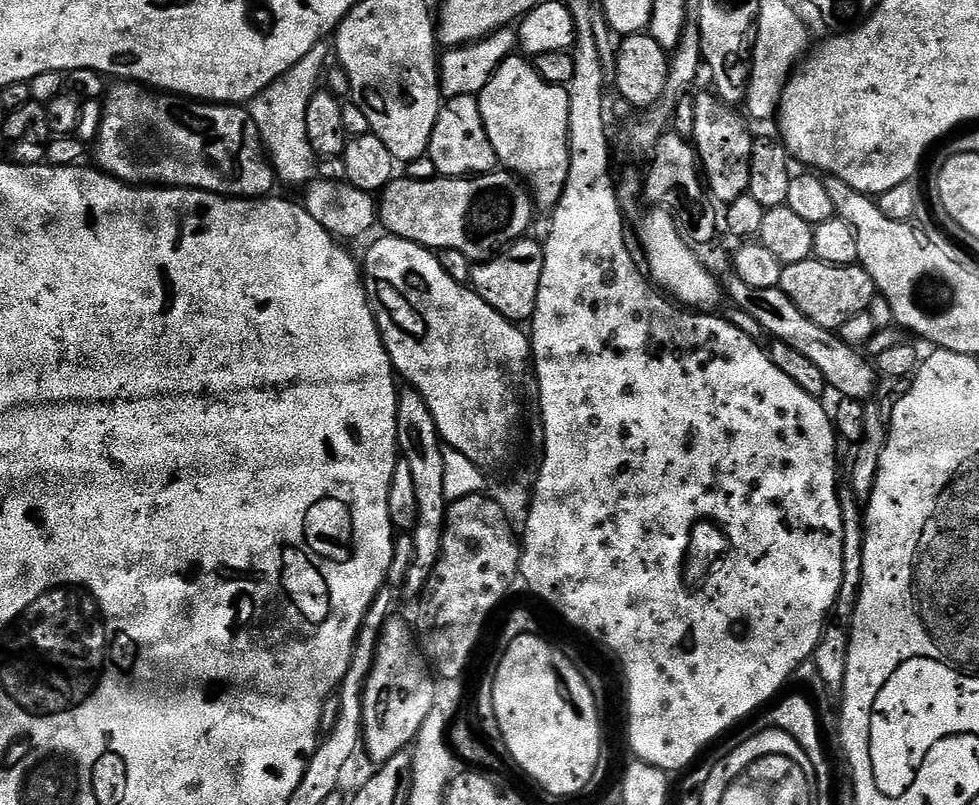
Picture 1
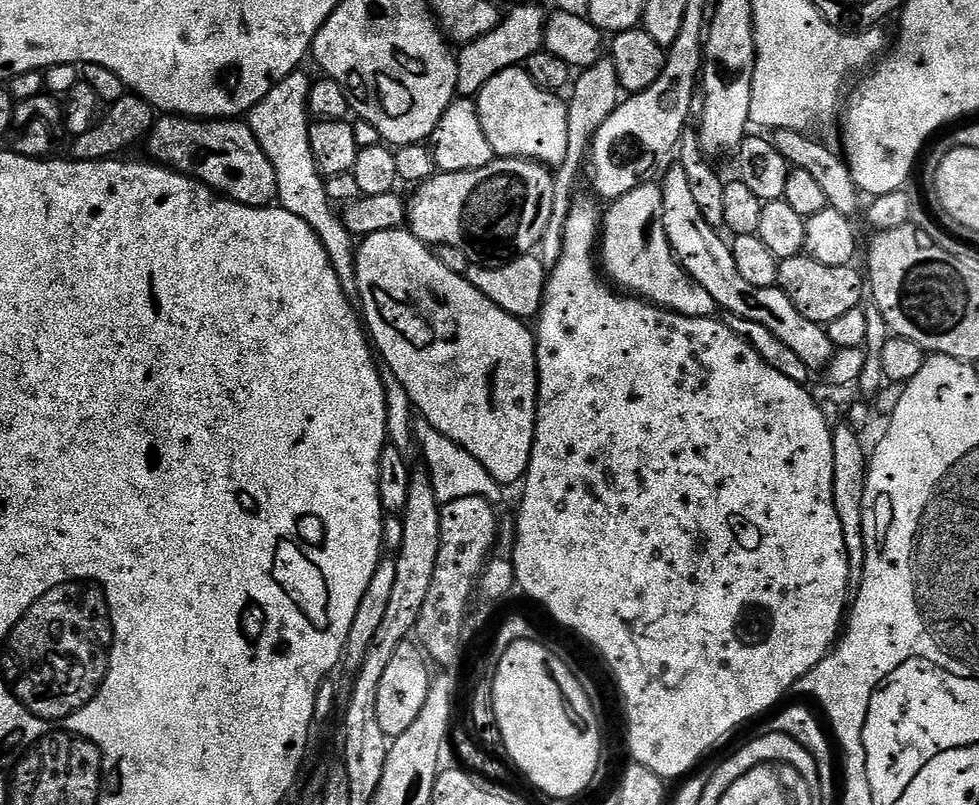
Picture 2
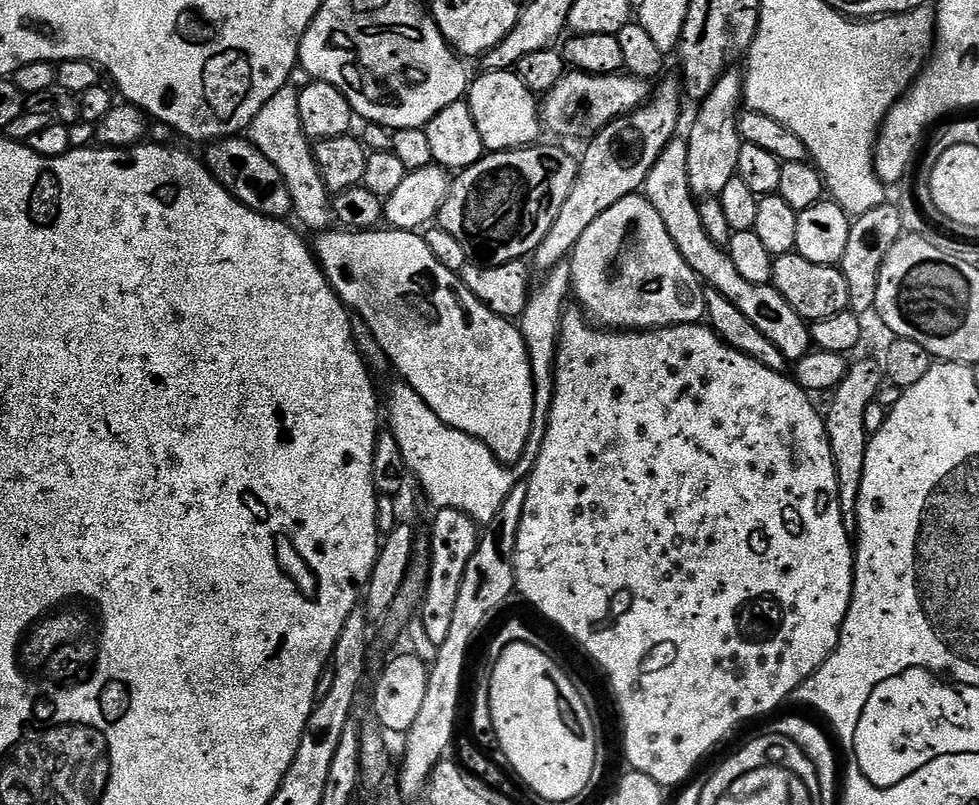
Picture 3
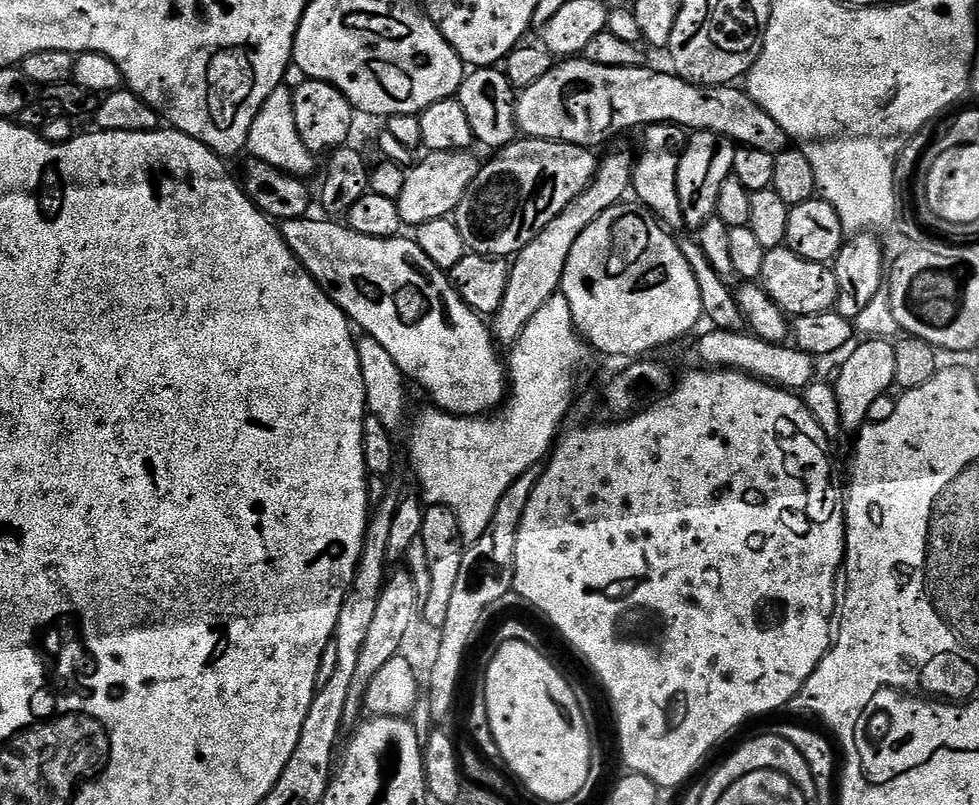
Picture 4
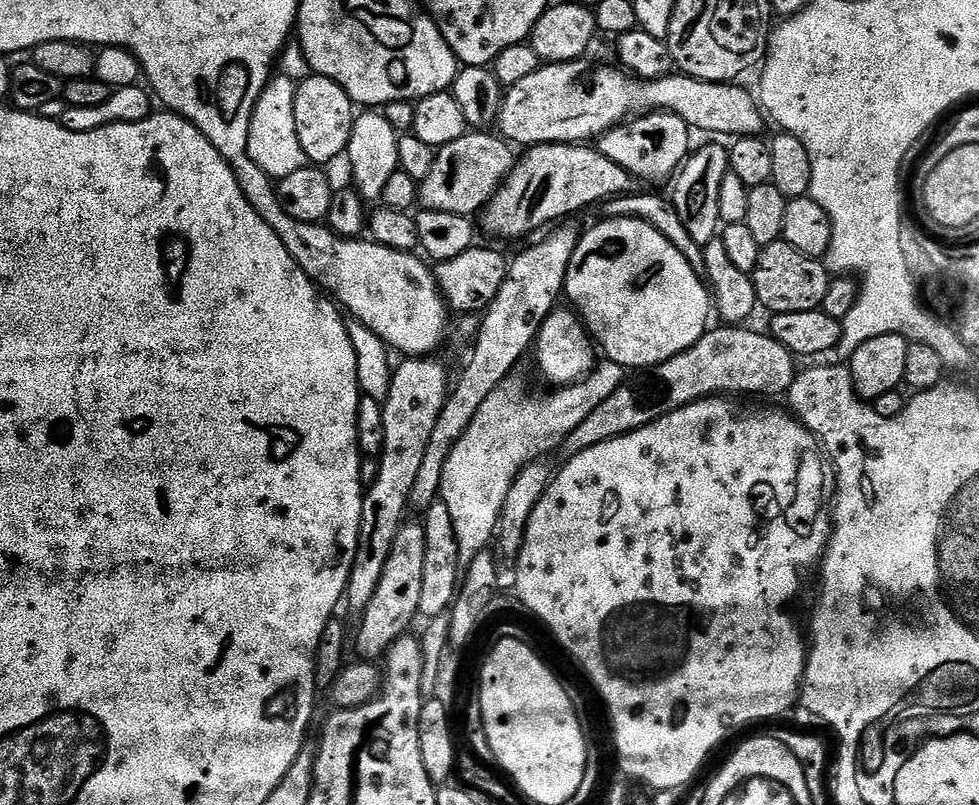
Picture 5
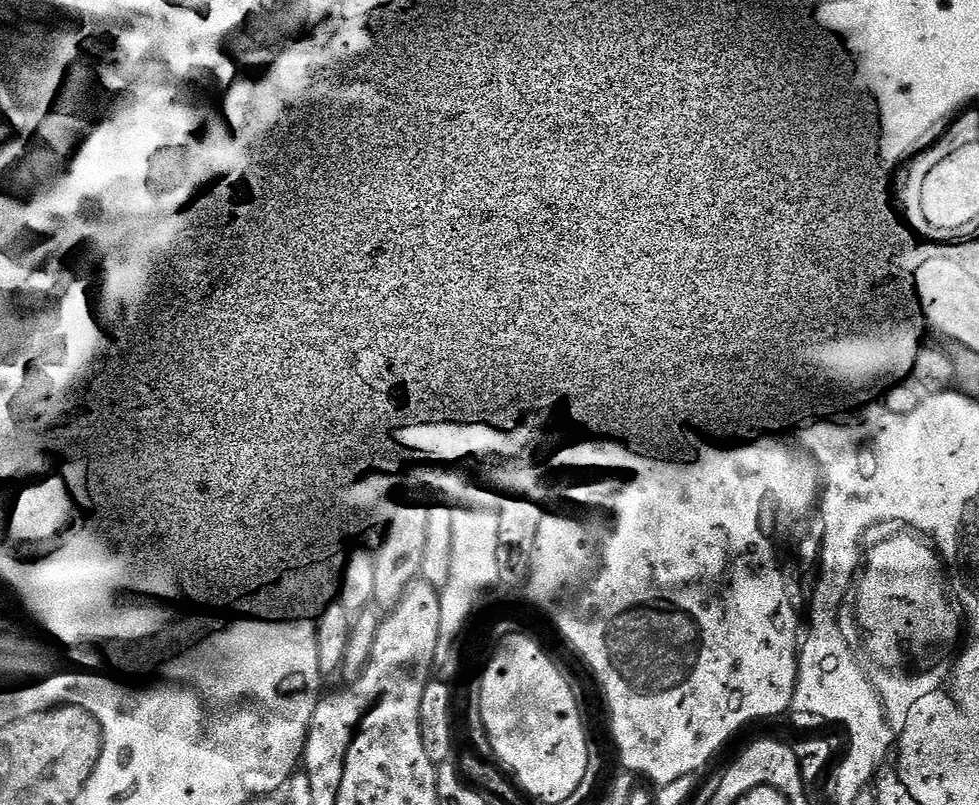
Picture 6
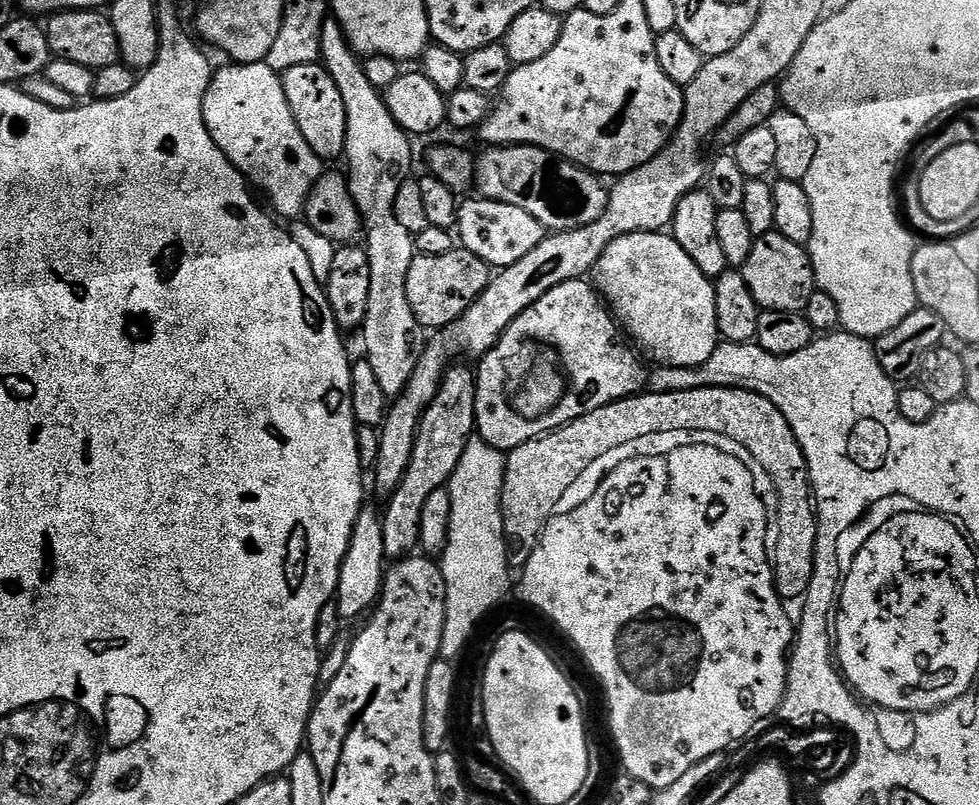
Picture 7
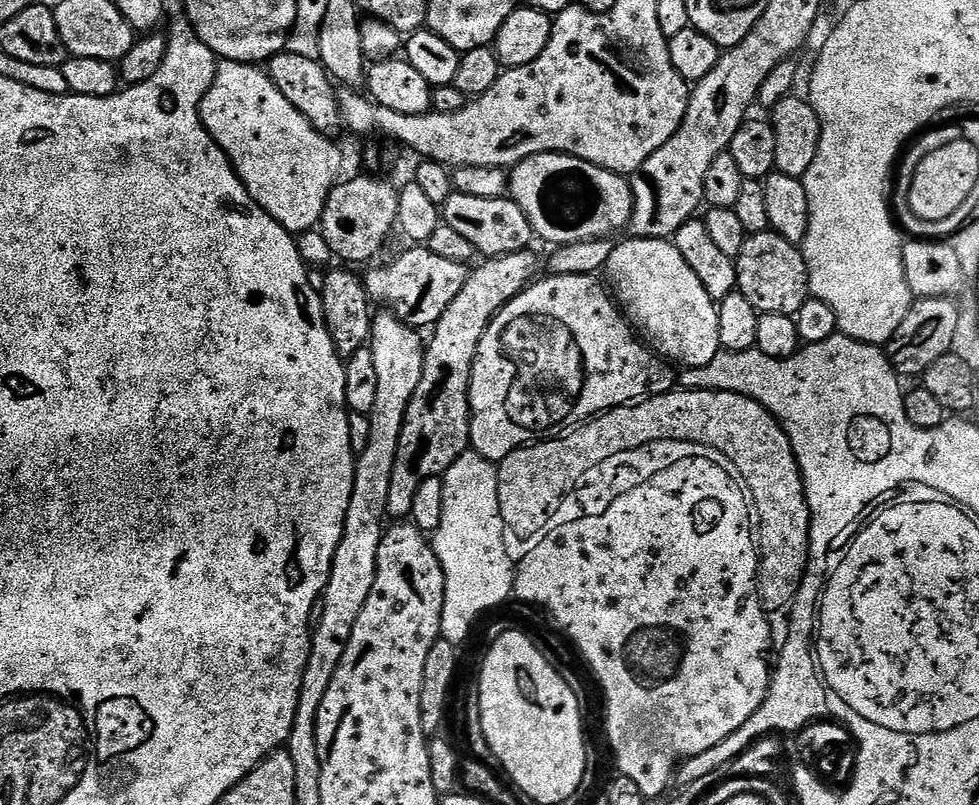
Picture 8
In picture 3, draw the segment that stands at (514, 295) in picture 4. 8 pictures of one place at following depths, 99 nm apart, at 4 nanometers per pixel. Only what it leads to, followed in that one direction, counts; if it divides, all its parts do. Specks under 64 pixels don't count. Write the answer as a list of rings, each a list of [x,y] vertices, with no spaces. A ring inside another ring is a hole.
[[[663,80],[655,85],[654,91],[636,111],[628,113],[625,120],[612,120],[598,135],[587,141],[585,148],[588,149],[584,157],[579,157],[570,198],[562,202],[562,210],[558,210],[554,226],[550,226],[546,238],[542,238],[536,247],[534,261],[540,270],[561,263],[600,214],[604,214],[616,202],[621,202],[622,198],[643,189],[650,170],[654,170],[654,162],[658,162],[662,150],[666,150],[666,146],[677,135],[676,127],[680,124],[681,81]]]

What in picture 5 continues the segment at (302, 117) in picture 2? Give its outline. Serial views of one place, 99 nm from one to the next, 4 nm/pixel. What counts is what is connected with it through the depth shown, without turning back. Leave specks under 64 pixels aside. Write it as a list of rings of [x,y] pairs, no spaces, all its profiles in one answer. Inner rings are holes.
[[[298,44],[287,45],[278,61],[278,70],[285,75],[273,75],[262,90],[252,111],[250,134],[248,135],[248,156],[266,175],[273,178],[289,176],[294,170],[302,170],[309,163],[299,141],[294,122],[294,104],[297,82],[311,75],[309,63]]]

